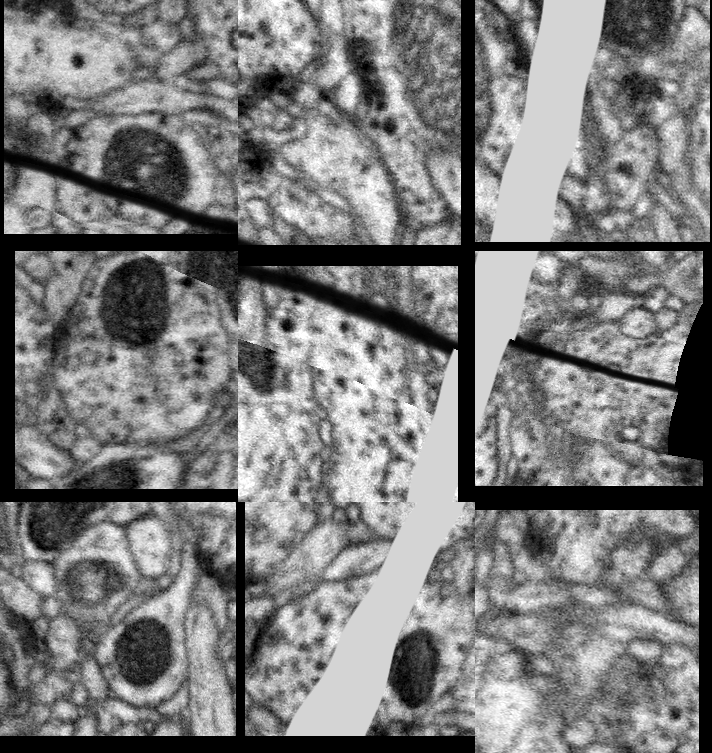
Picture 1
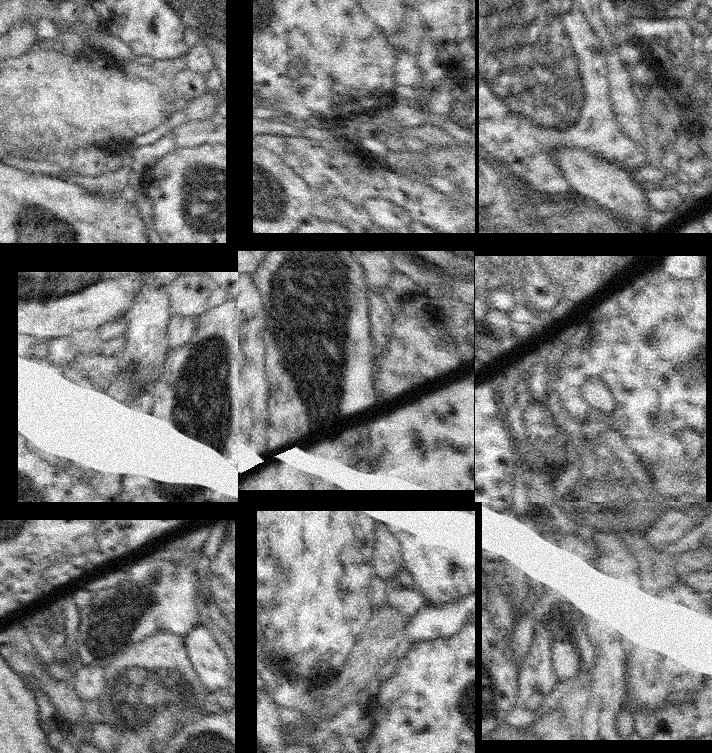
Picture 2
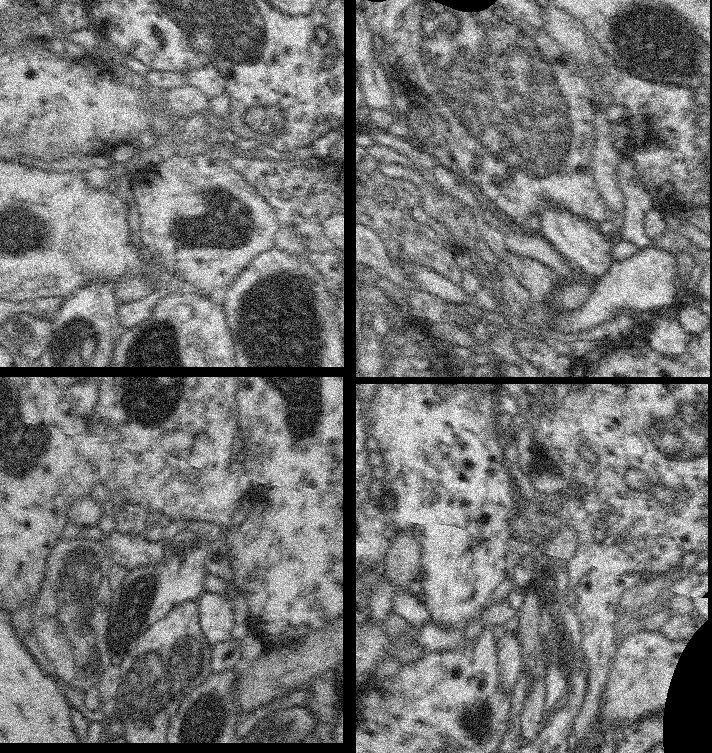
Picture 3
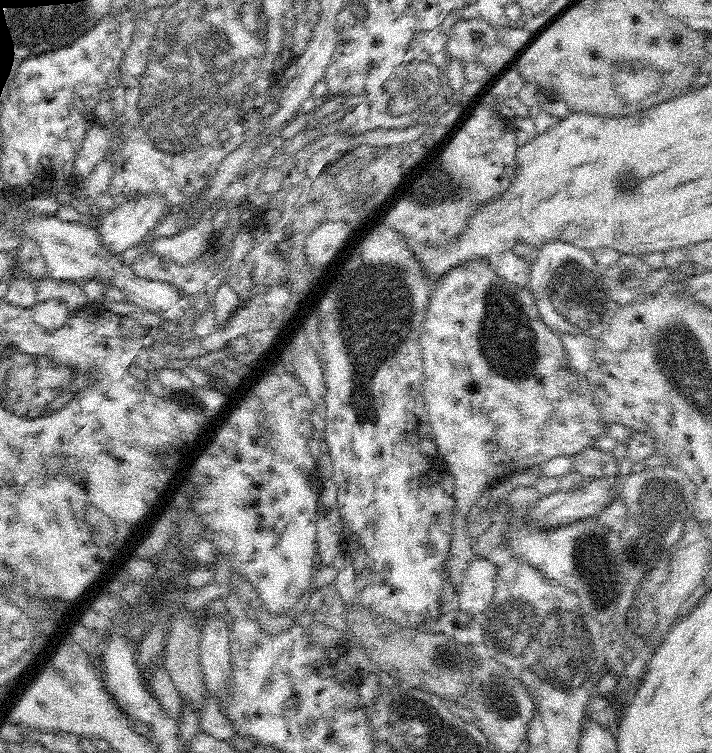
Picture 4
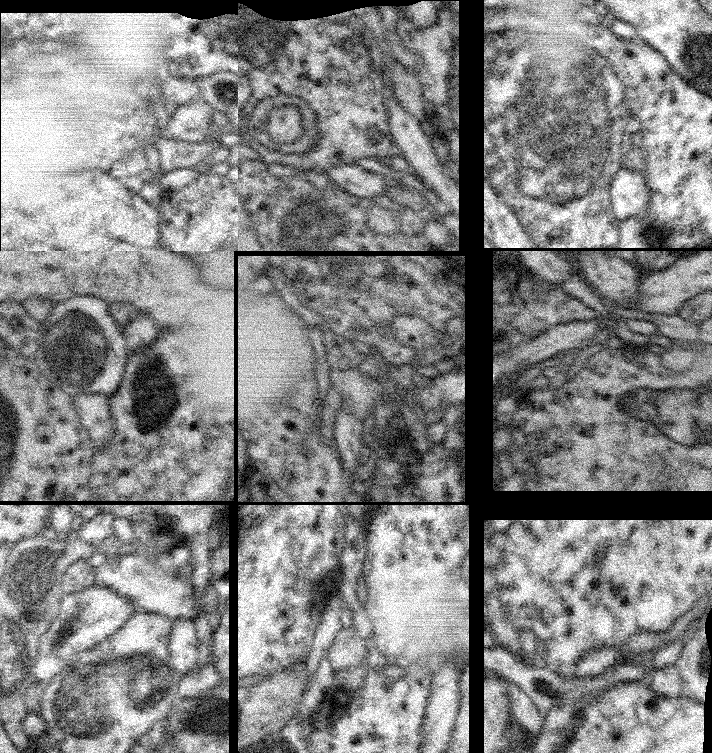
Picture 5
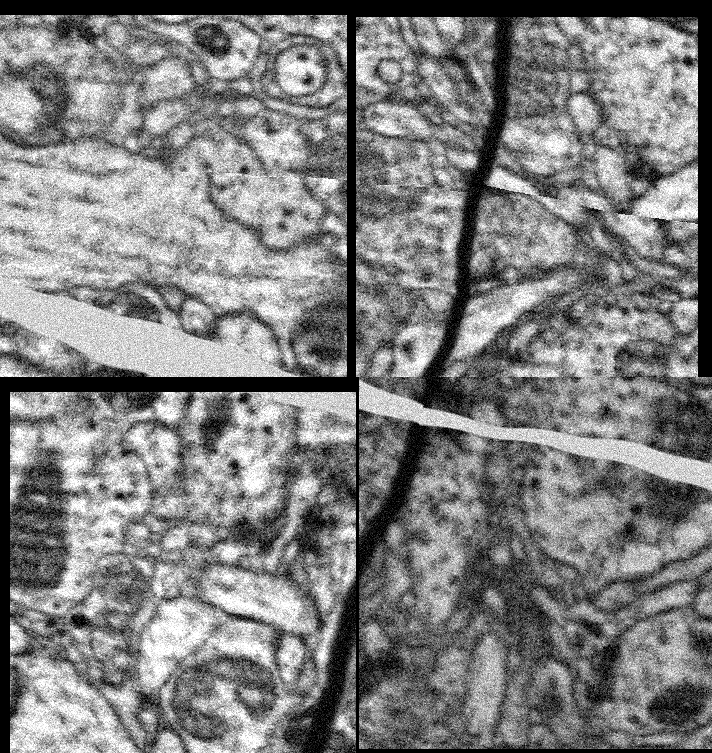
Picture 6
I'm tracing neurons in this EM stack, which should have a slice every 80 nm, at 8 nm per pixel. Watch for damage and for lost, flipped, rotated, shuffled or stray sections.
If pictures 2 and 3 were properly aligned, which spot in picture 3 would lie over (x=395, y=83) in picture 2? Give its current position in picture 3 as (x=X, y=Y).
(x=365, y=105)

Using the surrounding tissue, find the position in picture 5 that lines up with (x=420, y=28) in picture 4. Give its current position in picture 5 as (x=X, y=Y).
(x=297, y=98)

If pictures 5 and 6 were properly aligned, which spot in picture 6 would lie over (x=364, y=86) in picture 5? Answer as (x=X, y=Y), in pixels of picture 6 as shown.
(x=377, y=23)

